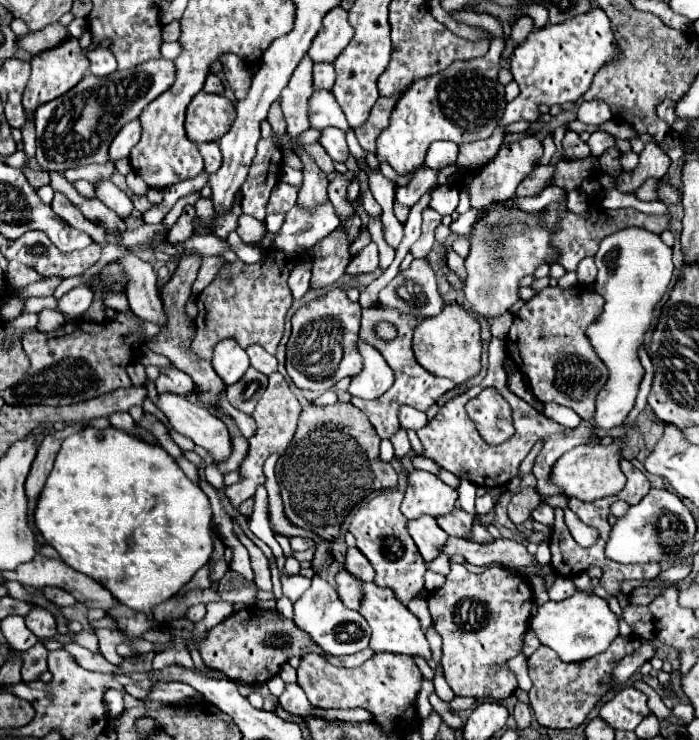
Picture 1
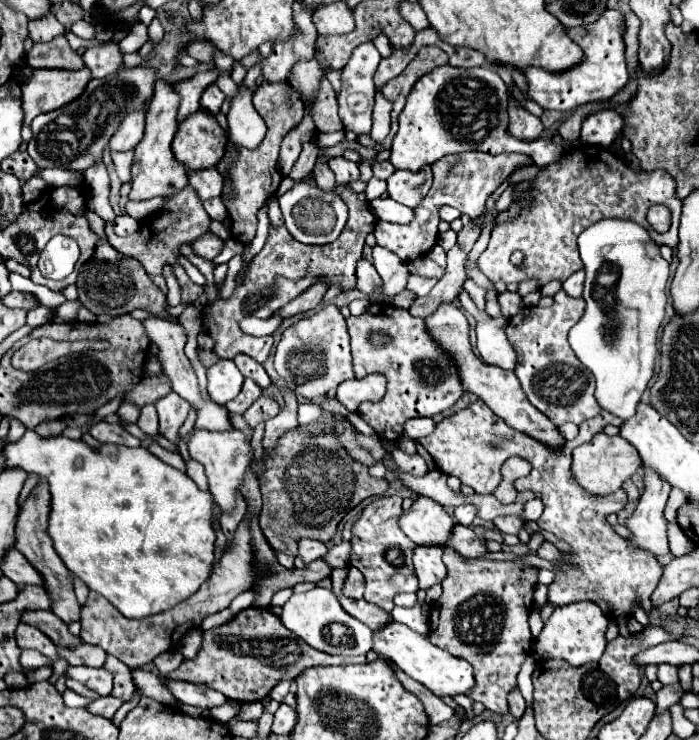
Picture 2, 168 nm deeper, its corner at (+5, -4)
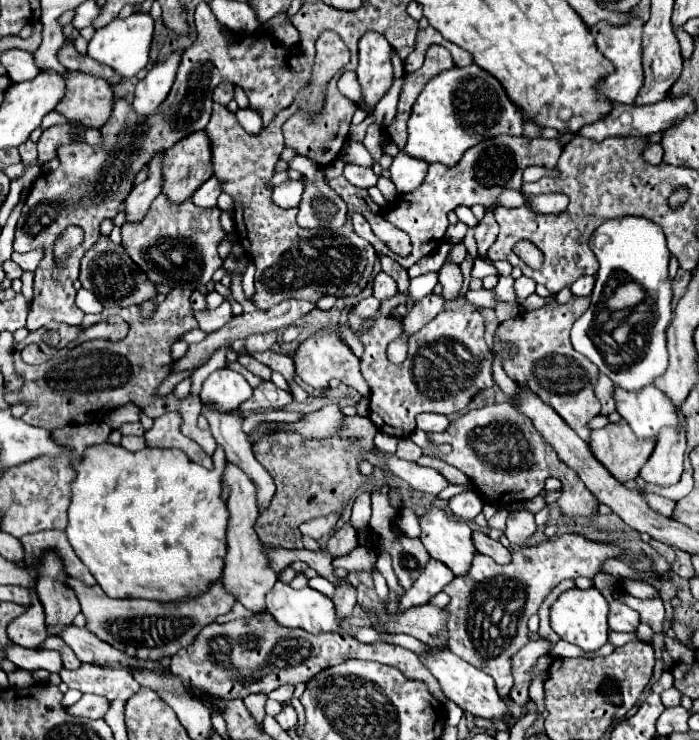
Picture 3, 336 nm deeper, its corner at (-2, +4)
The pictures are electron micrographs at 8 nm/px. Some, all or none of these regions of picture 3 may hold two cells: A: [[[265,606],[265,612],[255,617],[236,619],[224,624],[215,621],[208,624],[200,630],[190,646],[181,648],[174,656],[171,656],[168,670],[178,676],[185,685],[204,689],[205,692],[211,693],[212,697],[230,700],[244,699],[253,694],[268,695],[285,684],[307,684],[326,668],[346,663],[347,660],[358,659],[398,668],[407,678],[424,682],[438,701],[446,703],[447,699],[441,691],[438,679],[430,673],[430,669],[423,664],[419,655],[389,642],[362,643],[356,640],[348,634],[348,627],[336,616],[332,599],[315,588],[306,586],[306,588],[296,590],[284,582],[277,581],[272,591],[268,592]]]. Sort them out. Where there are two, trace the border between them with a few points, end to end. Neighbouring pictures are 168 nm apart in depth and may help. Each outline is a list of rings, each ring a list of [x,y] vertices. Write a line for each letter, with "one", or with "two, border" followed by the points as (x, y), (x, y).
A: two, border (265, 611), (280, 626), (300, 627), (312, 633), (320, 631), (346, 632)

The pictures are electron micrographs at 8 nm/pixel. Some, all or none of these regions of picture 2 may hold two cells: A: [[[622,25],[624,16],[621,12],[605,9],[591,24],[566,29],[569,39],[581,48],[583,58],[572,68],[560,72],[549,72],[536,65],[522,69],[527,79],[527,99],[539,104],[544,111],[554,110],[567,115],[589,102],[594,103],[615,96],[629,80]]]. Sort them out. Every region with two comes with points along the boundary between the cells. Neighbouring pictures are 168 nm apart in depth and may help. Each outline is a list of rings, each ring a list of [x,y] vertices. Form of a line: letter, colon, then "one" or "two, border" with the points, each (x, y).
A: one

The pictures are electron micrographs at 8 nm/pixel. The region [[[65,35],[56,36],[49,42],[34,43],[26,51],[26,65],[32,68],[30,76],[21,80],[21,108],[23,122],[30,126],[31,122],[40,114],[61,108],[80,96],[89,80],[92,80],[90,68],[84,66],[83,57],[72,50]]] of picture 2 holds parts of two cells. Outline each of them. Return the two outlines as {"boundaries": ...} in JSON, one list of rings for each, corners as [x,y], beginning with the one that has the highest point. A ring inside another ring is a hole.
{"boundaries":[[[[65,35],[56,36],[49,42],[34,43],[26,51],[26,65],[36,68],[60,68],[78,70],[83,68],[83,57],[72,50]]],[[[84,65],[78,70],[32,69],[30,76],[21,80],[22,124],[30,126],[40,114],[51,112],[75,100],[89,80],[92,80],[91,71]]]]}

